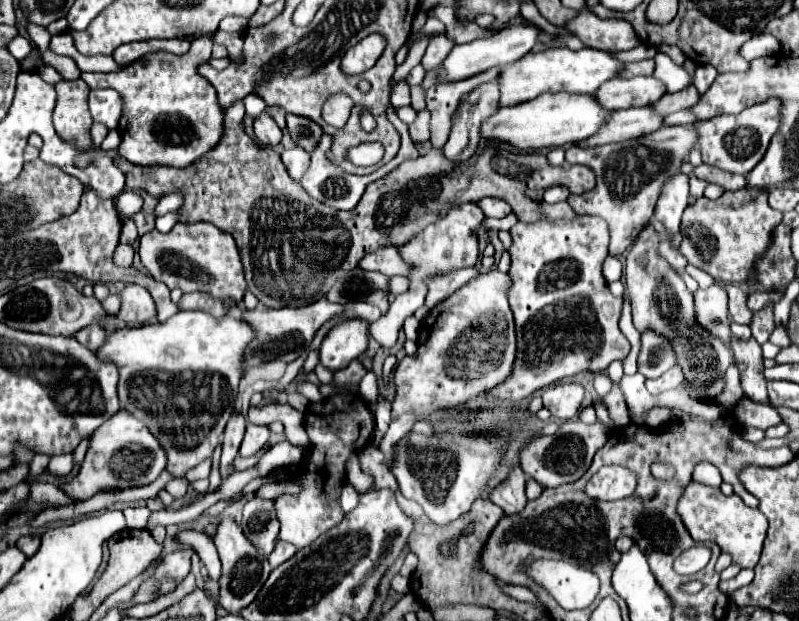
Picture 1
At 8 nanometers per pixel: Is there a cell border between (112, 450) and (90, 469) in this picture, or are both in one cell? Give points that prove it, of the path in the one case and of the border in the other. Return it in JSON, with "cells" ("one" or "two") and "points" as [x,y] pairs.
{"cells":"one","points":[[106,461],[94,476]]}

